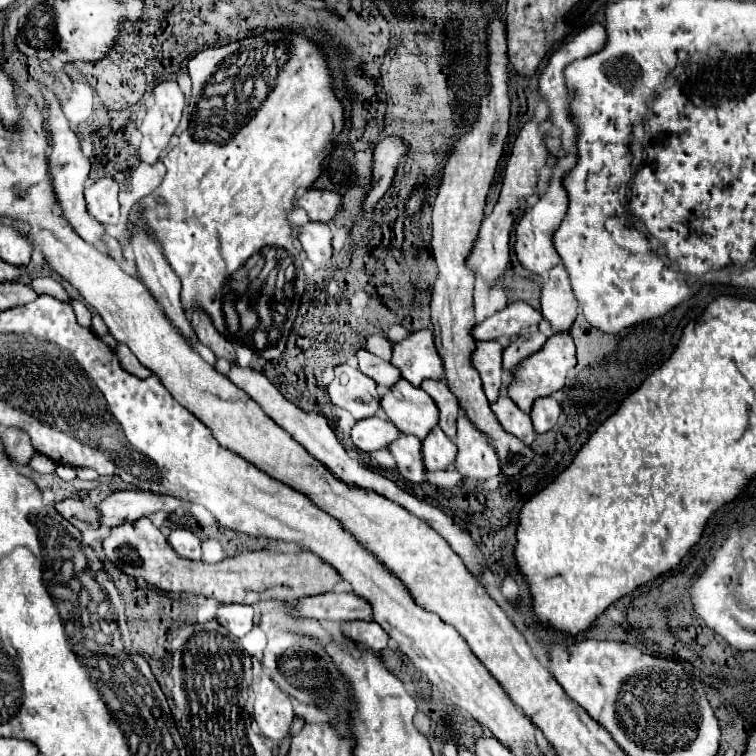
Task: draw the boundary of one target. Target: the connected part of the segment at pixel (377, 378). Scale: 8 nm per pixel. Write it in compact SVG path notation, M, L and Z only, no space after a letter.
M359 349L357 359L359 359L361 371L367 377L371 377L379 387L391 387L401 379L401 371L397 367L393 367L389 361L369 353L367 349Z

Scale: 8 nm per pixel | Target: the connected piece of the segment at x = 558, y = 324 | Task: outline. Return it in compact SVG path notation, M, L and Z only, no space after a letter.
M563 263L553 267L549 271L547 283L543 283L541 313L551 323L553 331L569 331L571 323L575 321L577 299Z

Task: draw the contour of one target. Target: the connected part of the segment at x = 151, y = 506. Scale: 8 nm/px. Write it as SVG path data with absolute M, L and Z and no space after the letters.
M139 489L117 491L107 499L103 499L97 505L97 509L101 511L101 523L107 527L137 521L155 511L165 511L167 515L185 513L185 505L179 499L167 495L143 493Z

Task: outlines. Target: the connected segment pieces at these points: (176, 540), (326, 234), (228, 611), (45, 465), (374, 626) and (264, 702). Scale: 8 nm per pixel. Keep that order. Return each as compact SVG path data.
M173 529L169 535L169 543L175 547L175 551L185 559L201 559L201 541L195 533L189 529Z
M307 223L299 229L299 241L315 267L325 267L331 261L333 231L327 223Z
M223 605L217 609L215 619L225 625L235 637L245 637L253 629L253 607L251 605Z
M35 455L33 463L29 463L31 469L35 469L37 473L53 473L57 469L57 465L53 461L49 461L49 457L45 455Z
M347 621L341 625L341 633L359 643L365 643L373 651L391 647L391 637L375 621Z
M255 667L253 691L255 691L255 721L261 729L261 735L279 743L289 735L293 723L293 707L291 699L265 675L259 667Z

